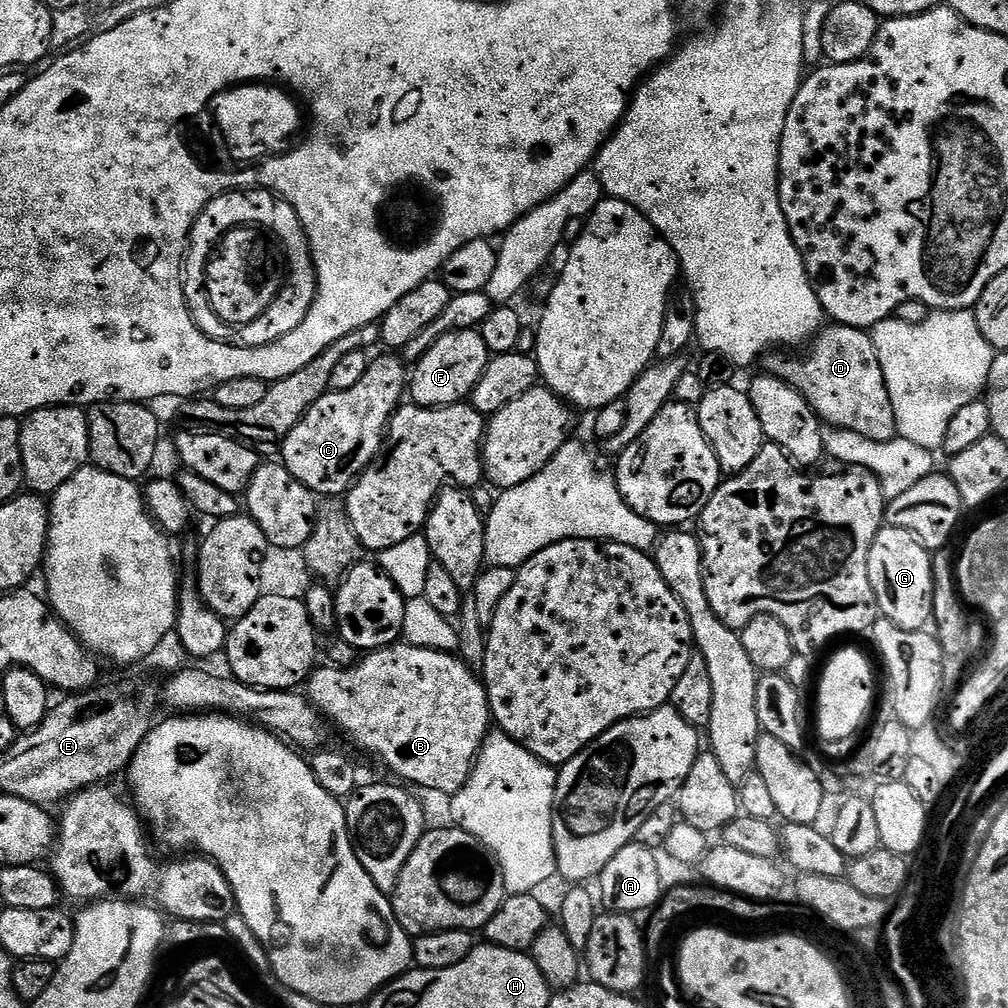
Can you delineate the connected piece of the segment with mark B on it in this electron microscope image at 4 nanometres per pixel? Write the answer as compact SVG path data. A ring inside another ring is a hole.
M397 642L391 644L389 648L378 648L374 652L367 653L363 658L358 659L356 664L348 668L335 666L317 667L306 681L306 695L312 701L313 706L320 711L321 716L327 718L331 723L333 720L362 751L369 752L372 756L377 756L394 775L401 776L401 778L396 778L401 781L409 780L409 782L404 782L409 785L417 784L420 788L429 788L432 792L454 794L458 790L462 790L462 786L466 786L466 782L472 773L472 765L476 762L476 756L480 753L480 748L484 745L484 739L486 739L494 724L483 679L477 673L475 676L458 657L459 655L450 652L439 652L429 648L419 648L407 642Z

